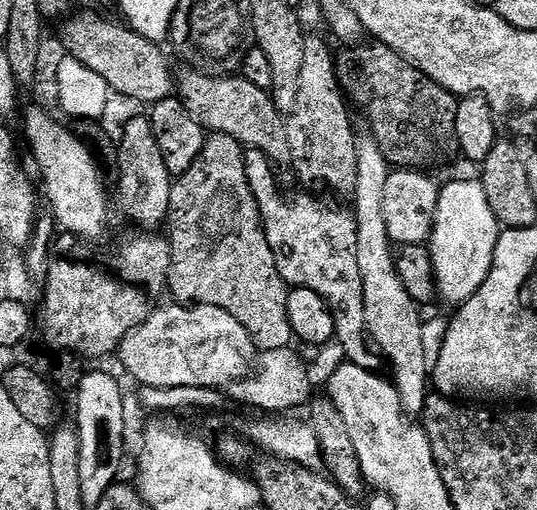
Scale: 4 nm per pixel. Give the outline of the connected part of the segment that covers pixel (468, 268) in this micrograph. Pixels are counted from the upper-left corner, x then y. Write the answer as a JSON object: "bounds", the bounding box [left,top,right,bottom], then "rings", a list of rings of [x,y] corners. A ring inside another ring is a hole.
{"bounds":[429,181,501,308],"rings":[[[482,181],[475,182],[451,182],[440,189],[437,200],[437,212],[435,223],[431,229],[429,249],[433,260],[433,272],[435,273],[435,288],[440,299],[451,305],[451,308],[458,308],[478,292],[481,284],[491,271],[493,256],[497,248],[497,240],[501,233],[501,227],[497,216],[493,216],[493,208],[489,208],[489,196],[485,196],[485,188]]]}

